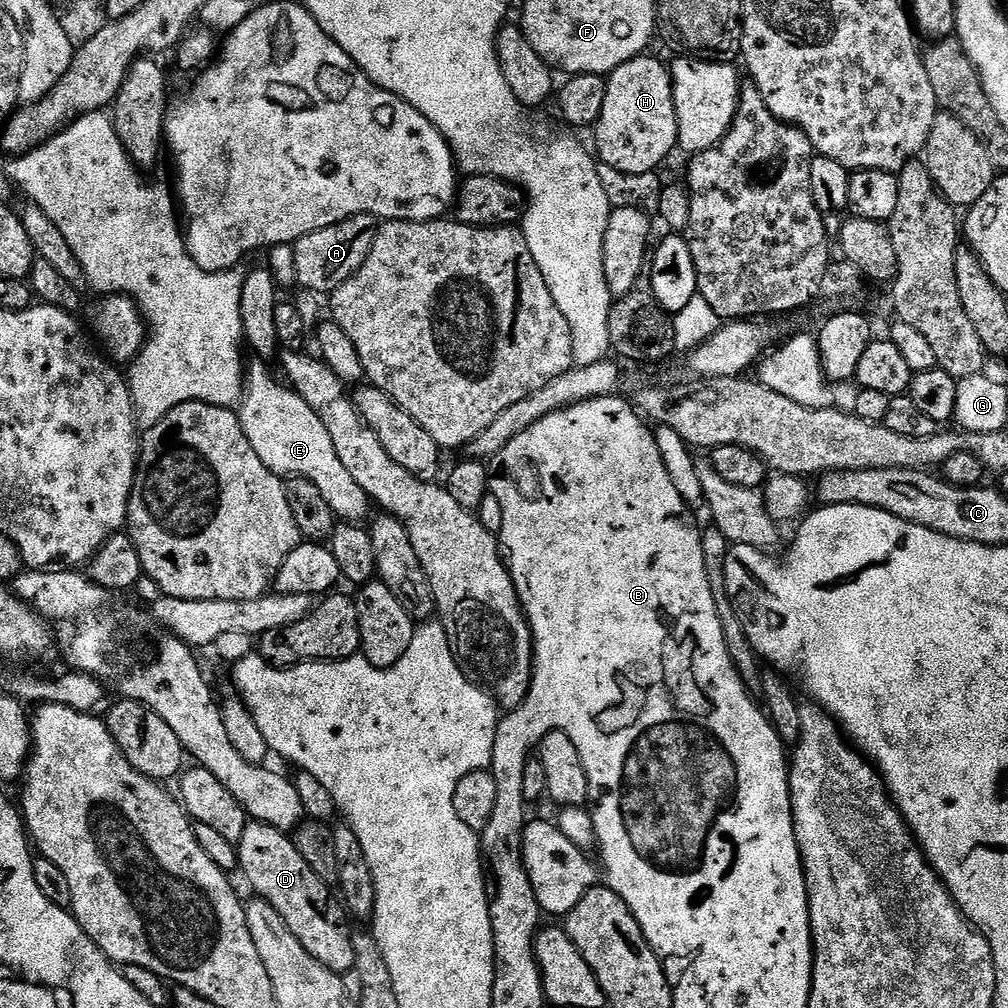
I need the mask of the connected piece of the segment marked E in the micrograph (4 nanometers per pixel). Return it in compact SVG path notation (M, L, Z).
M255 363L247 365L244 382L245 393L238 405L240 425L246 438L250 438L250 446L254 446L254 454L258 454L258 458L262 458L262 462L266 462L266 466L271 472L275 472L281 478L304 476L310 482L314 482L314 486L318 486L318 490L322 490L322 498L326 498L326 502L330 502L330 510L334 510L341 521L363 521L363 516L367 514L368 508L370 509L368 495L364 493L362 486L358 486L358 482L354 482L354 478L346 470L346 466L342 466L338 453L334 451L334 442L330 442L330 433L327 432L326 426L322 426L322 418L318 418L318 414L314 414L314 410L310 410L310 406L306 406L306 402L302 402L299 394L293 392L279 379L276 381L272 377L267 363Z

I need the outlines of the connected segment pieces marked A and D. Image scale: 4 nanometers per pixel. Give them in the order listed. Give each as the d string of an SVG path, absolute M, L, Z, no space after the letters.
M351 216L341 224L326 226L314 234L306 234L294 245L295 283L300 288L331 294L366 262L374 246L378 221L374 216Z
M250 822L240 839L238 853L239 871L244 871L249 886L256 891L253 893L259 899L270 902L270 906L274 906L274 910L278 910L278 914L282 914L288 929L292 931L294 938L298 938L298 942L302 942L302 946L306 946L308 953L331 972L343 974L353 971L356 966L356 951L352 945L353 933L348 932L349 917L346 915L341 901L336 896L332 897L333 889L325 884L322 878L318 878L318 874L314 874L314 870L310 870L310 866L306 866L306 858L302 858L302 854L298 854L291 835L280 832L269 824Z

